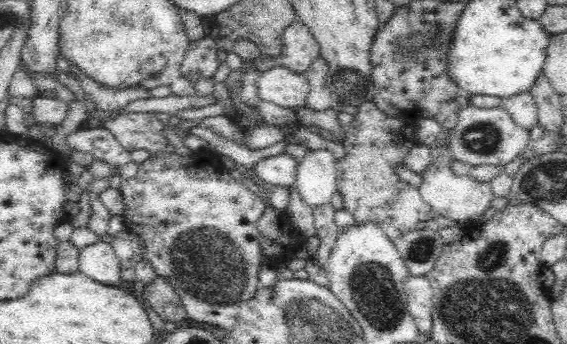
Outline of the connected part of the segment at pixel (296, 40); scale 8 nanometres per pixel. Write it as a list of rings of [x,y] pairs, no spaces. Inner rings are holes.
[[[295,20],[291,26],[284,29],[282,52],[278,56],[262,55],[255,60],[253,65],[259,73],[280,66],[296,74],[303,74],[318,58],[320,54],[317,40],[310,29]]]

